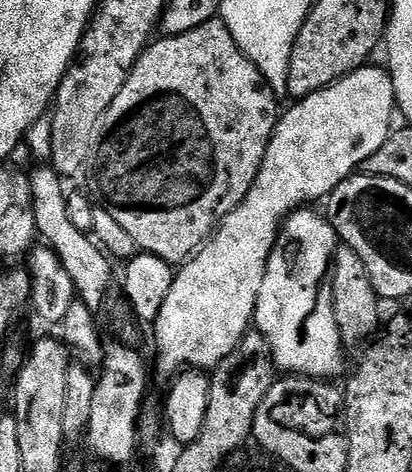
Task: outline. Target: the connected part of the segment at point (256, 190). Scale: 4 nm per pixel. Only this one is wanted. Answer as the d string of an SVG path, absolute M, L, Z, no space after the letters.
M369 63L357 69L354 73L349 73L343 79L339 79L333 85L328 85L325 89L315 91L309 97L300 98L296 103L293 103L293 106L286 113L284 110L278 116L277 126L271 135L271 143L267 147L267 155L259 167L259 175L251 187L251 191L245 196L245 202L235 211L228 213L224 221L217 226L216 233L188 261L184 262L176 270L173 282L171 283L171 291L167 294L166 301L163 302L163 311L159 311L155 322L155 328L157 328L157 369L166 379L172 378L182 371L212 371L217 368L219 363L223 363L223 359L227 355L231 355L231 351L235 351L235 347L239 347L239 343L245 338L245 334L250 332L251 326L254 324L259 291L263 287L263 275L267 271L267 263L273 253L277 236L281 233L282 225L285 224L290 213L296 213L302 207L312 206L314 203L317 203L313 201L319 200L320 197L321 200L328 198L329 194L335 191L335 187L339 187L339 183L343 183L348 177L354 176L364 166L365 161L371 159L371 155L375 155L375 151L379 151L379 147L383 147L383 143L387 140L395 125L393 113L395 117L393 80L388 68L381 67L381 69L376 69L373 63Z

